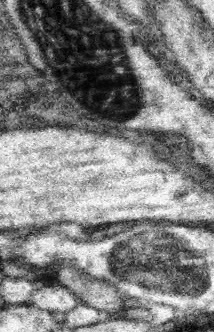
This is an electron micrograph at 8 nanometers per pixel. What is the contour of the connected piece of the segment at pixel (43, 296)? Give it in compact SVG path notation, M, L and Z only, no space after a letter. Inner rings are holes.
M46 285L40 289L34 289L30 293L28 303L50 313L65 313L66 315L77 306L78 300L76 299L77 297L64 286Z

